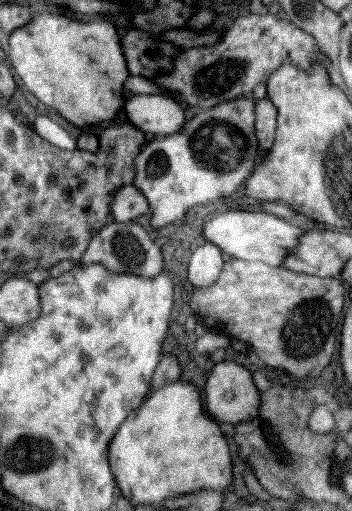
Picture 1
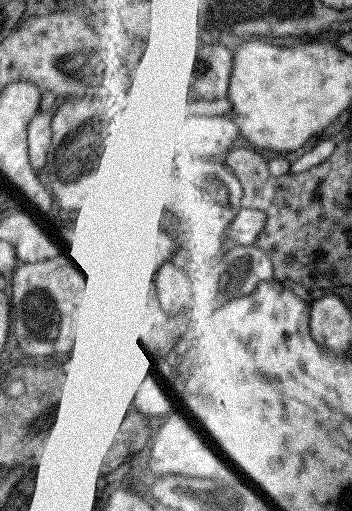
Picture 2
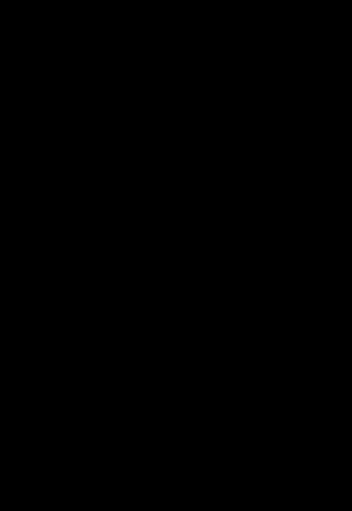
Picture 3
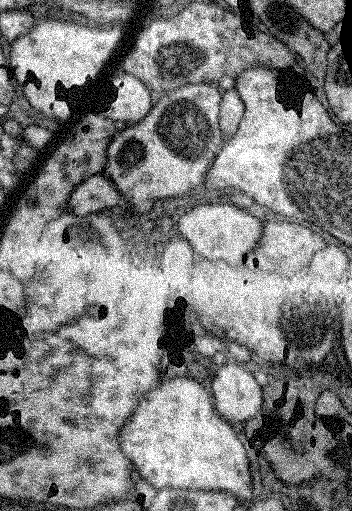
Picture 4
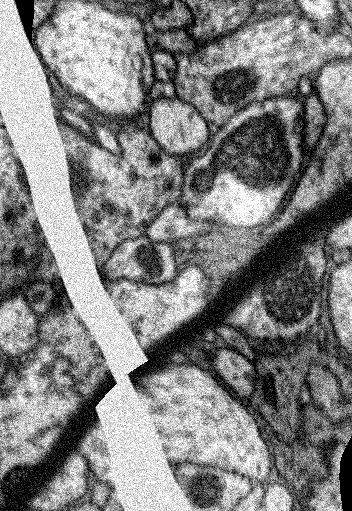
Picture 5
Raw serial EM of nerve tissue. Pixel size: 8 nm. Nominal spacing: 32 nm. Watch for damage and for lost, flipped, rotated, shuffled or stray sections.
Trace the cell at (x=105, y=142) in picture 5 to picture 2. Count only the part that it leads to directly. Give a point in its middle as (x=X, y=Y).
(x=278, y=166)

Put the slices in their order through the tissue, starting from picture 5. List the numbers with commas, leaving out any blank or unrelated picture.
5, 4, 1, 2

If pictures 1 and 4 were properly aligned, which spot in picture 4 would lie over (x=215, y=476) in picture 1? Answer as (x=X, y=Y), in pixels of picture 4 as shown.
(x=231, y=475)

